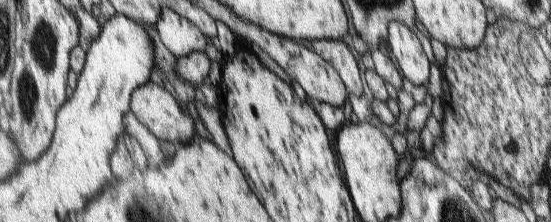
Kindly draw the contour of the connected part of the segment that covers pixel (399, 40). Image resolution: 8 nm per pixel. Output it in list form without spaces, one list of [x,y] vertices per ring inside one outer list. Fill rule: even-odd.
[[[397,21],[389,24],[388,46],[404,78],[414,86],[426,86],[430,80],[430,59],[422,48],[417,33]]]

